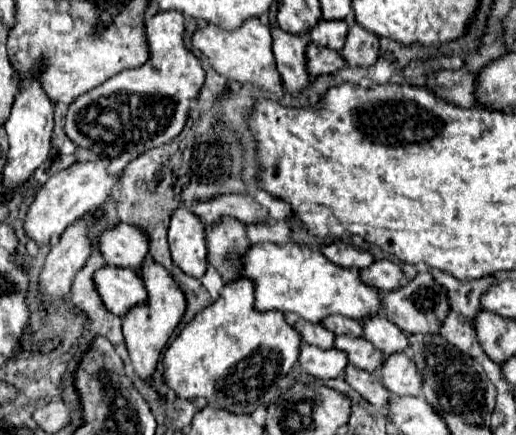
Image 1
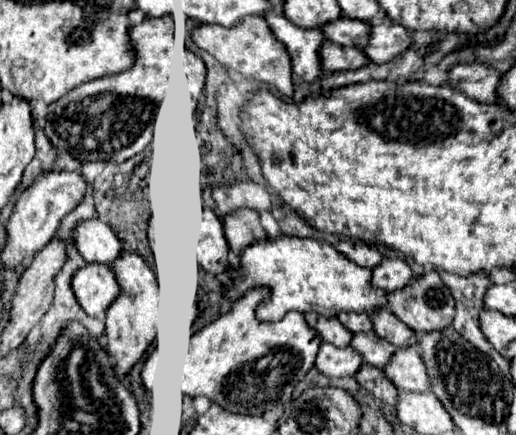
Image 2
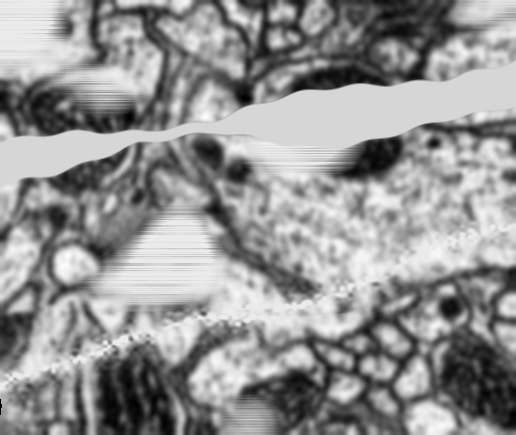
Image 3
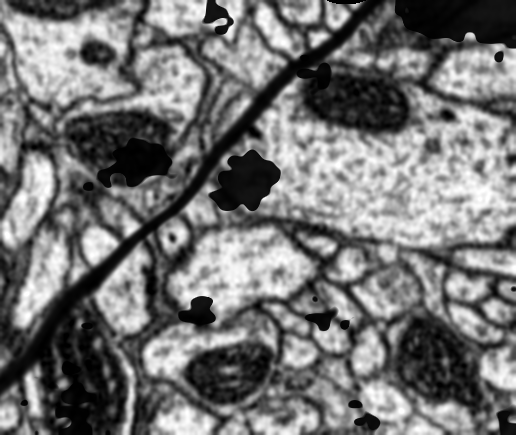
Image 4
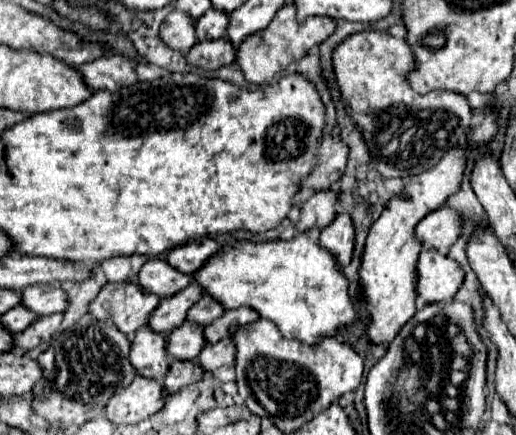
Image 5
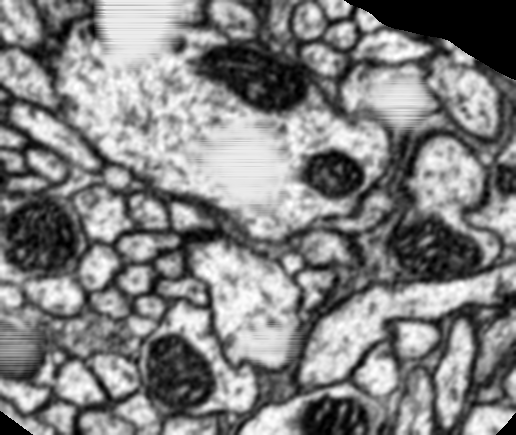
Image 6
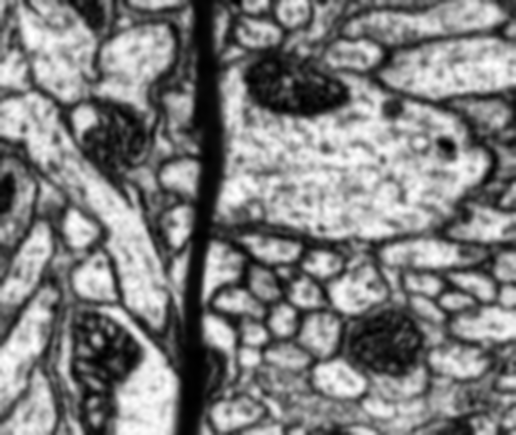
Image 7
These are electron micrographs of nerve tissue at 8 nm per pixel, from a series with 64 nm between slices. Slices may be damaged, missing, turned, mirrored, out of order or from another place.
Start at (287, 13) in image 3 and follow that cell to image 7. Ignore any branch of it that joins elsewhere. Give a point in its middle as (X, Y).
(258, 2)

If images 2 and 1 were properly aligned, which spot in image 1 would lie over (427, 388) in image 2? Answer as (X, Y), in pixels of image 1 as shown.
(410, 389)

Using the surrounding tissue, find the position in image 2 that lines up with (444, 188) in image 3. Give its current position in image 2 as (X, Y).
(490, 172)

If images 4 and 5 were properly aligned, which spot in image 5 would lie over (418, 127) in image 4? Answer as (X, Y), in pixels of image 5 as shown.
(89, 136)

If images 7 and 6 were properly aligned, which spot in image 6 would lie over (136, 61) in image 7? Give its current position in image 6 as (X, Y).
(456, 189)

